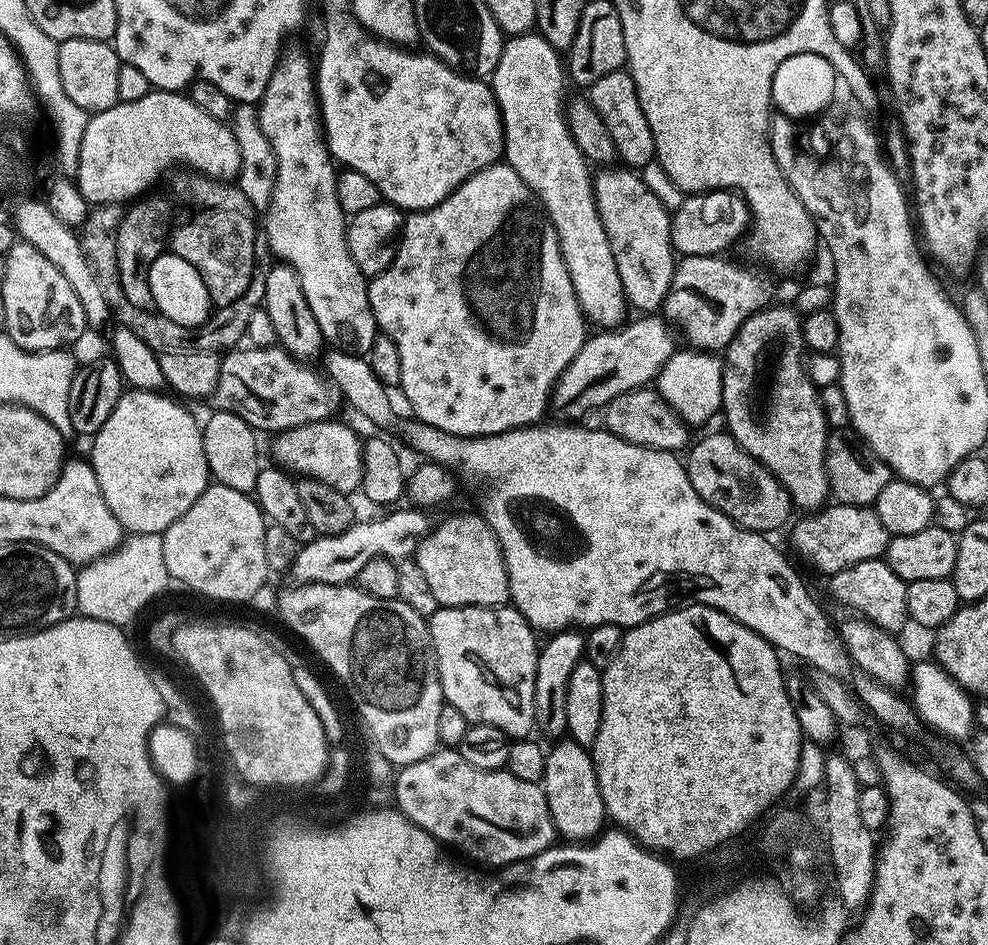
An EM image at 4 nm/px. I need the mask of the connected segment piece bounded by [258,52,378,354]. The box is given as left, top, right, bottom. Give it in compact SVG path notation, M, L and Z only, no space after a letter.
M300 52L281 55L264 97L258 101L258 111L262 132L270 138L278 162L276 189L266 209L268 217L262 220L263 235L264 232L268 235L267 247L277 261L290 264L298 274L298 282L302 282L302 290L310 302L310 310L314 310L314 318L318 318L325 341L346 352L366 354L376 341L378 329L368 297L368 280L362 270L358 270L358 262L354 262L348 249L346 213L338 206L338 168L328 153L328 141L324 139L313 61L311 64Z

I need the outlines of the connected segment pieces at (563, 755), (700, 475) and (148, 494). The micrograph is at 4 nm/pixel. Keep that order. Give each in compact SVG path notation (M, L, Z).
M560 738L546 752L546 770L542 787L546 794L546 806L550 806L550 818L557 833L568 842L592 842L606 828L606 813L602 794L598 790L598 778L589 749L571 738Z
M727 431L712 432L695 444L696 441L687 453L686 467L690 486L698 490L707 504L714 505L719 512L729 516L739 528L751 532L772 534L775 528L789 523L788 515L794 512L794 505L787 490L764 465L739 447Z
M125 391L114 406L110 418L106 418L102 430L98 430L90 440L90 444L92 444L90 463L94 474L98 478L98 486L102 486L102 498L106 498L106 506L110 506L114 518L118 518L121 526L132 534L137 532L141 532L142 534L162 534L173 522L178 518L182 518L182 514L186 514L186 510L190 510L190 506L194 506L194 502L198 502L198 498L208 489L210 483L206 450L203 449L204 430L201 421L196 421L195 414L192 413L190 409L183 408L183 406L180 405L183 403L181 403L179 399L173 398L171 395L168 395L169 397L164 395L165 394L161 394L160 392Z

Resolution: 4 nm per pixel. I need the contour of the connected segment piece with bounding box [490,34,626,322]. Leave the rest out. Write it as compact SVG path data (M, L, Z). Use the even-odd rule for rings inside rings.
M513 36L505 43L502 58L490 77L496 102L500 105L500 116L504 119L504 156L509 166L530 186L530 190L539 196L540 203L544 205L544 213L547 214L548 221L554 226L560 239L560 249L564 251L564 261L570 280L574 282L576 297L585 317L589 321L620 322L625 319L626 301L620 277L618 252L606 234L606 226L598 214L596 195L592 189L594 172L590 167L590 161L578 146L568 125L566 100L563 100L564 76L566 80L566 64L561 53L552 48L543 36Z

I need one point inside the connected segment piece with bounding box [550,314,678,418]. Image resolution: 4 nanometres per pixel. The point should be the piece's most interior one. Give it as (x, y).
(611, 363)

